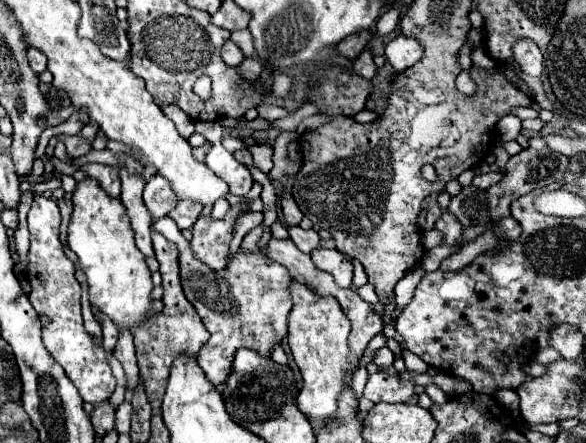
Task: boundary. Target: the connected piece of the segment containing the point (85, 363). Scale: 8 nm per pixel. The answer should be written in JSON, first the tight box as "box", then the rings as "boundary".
{"box":[28,195,116,405],"boundary":[[[42,195],[34,197],[32,207],[28,211],[28,229],[30,229],[28,281],[32,283],[30,303],[38,313],[42,313],[50,319],[50,323],[42,329],[42,341],[44,341],[46,349],[62,365],[62,369],[66,371],[70,381],[80,391],[80,397],[84,401],[96,405],[114,393],[116,379],[112,377],[104,349],[100,345],[92,343],[90,333],[82,325],[80,283],[76,281],[74,265],[66,257],[62,241],[58,239],[60,221],[62,219],[60,219],[60,211],[58,211],[56,201],[46,199]]]}

